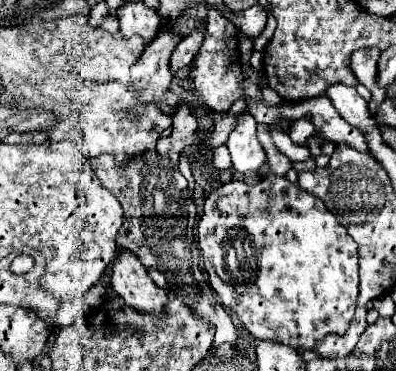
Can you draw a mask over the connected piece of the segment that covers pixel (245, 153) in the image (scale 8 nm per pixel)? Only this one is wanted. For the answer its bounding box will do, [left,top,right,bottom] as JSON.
[226,112,267,173]

